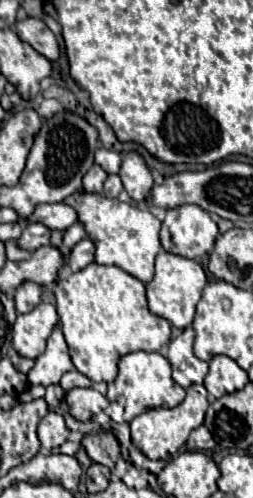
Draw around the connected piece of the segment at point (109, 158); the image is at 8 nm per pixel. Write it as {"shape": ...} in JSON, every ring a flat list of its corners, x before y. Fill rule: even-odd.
{"shape":[[99,148,97,152,95,152,95,162,107,172,107,174,111,174,111,172,119,172,119,164,121,164,121,154,117,154,117,152,111,152,111,150,105,150,105,148]]}

